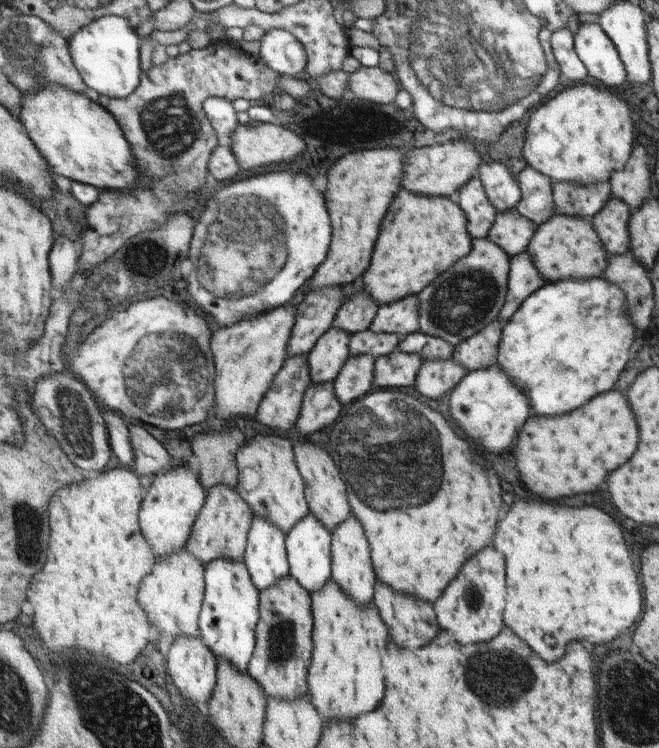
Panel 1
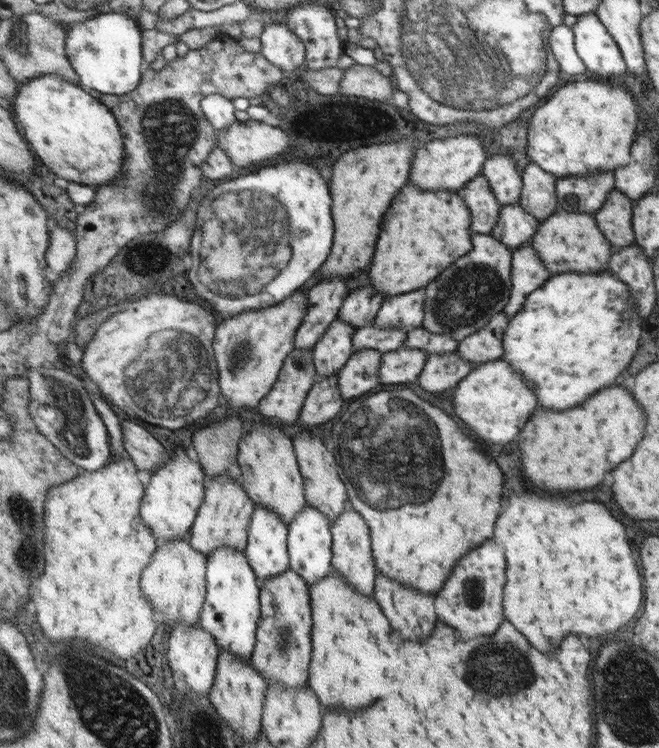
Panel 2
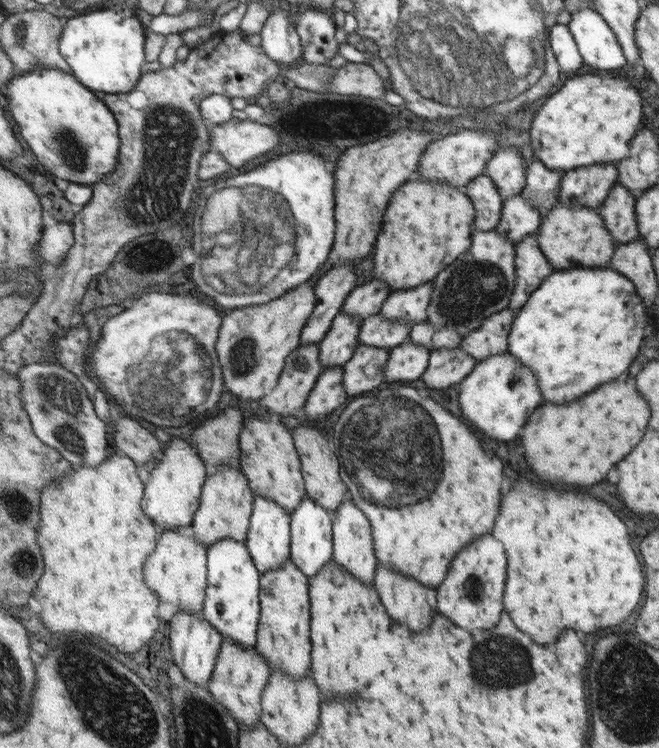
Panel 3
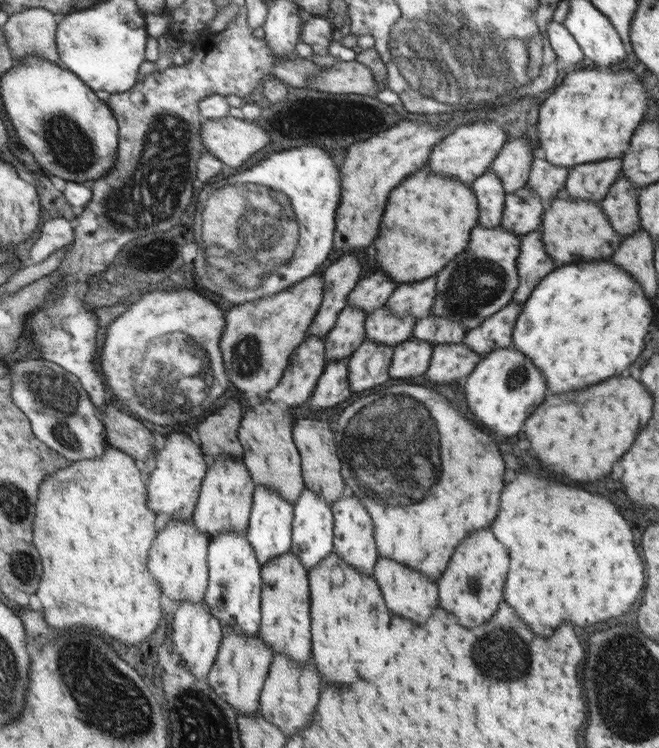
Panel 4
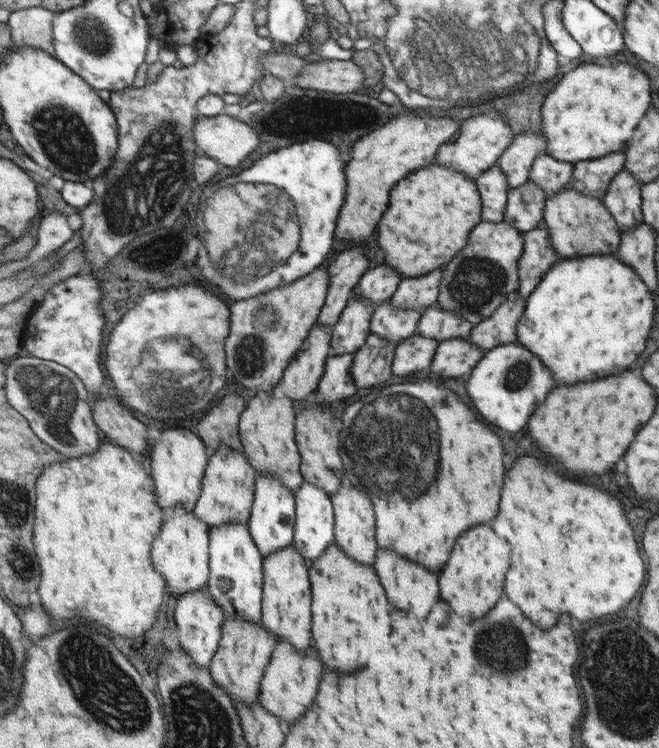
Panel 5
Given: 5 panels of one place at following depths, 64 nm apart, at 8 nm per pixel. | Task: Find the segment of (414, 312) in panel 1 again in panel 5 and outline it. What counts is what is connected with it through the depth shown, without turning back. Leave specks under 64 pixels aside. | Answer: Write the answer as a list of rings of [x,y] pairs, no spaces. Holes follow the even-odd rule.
[[[443,267],[427,276],[402,278],[396,292],[389,299],[392,306],[400,310],[418,310],[422,314],[428,306],[437,304],[442,272]]]

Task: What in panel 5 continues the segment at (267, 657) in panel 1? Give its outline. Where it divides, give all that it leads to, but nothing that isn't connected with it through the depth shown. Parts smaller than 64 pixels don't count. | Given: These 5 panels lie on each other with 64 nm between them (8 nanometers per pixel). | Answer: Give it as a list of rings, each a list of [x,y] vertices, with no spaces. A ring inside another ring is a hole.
[[[296,544],[288,547],[287,550],[274,552],[265,559],[263,624],[279,642],[288,640],[296,646],[296,650],[306,652],[315,646],[311,563],[295,548]]]

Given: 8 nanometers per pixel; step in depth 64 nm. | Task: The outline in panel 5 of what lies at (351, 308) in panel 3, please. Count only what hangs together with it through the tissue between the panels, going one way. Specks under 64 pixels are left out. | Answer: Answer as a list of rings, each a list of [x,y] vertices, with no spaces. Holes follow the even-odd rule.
[[[382,264],[362,276],[360,288],[356,286],[356,297],[370,301],[374,307],[380,306],[394,295],[401,280],[401,275]]]

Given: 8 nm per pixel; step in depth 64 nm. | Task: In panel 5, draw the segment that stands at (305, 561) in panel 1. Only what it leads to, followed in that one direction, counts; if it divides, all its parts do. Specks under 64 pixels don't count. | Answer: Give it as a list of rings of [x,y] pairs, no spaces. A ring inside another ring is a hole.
[[[306,480],[300,492],[297,493],[298,502],[298,520],[296,521],[296,549],[302,554],[308,562],[312,563],[318,558],[327,554],[334,542],[337,542],[337,518],[335,510],[335,501],[332,494],[320,486],[314,486],[312,482]]]

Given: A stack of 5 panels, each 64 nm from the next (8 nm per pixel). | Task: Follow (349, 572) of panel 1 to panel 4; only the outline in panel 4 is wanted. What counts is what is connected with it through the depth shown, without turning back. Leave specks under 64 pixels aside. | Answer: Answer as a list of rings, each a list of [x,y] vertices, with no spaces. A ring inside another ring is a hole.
[[[350,492],[335,503],[335,552],[338,552],[352,568],[362,574],[374,573],[379,561],[374,544],[374,526],[371,512],[362,498]]]

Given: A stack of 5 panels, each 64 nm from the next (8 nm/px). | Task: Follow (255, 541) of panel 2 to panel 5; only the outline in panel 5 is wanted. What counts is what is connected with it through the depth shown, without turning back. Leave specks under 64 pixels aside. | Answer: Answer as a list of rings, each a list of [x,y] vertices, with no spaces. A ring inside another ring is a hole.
[[[259,474],[255,508],[251,516],[250,530],[260,546],[260,551],[267,559],[270,554],[287,550],[288,546],[295,544],[296,521],[298,520],[297,493],[290,490],[282,480],[272,474]]]

